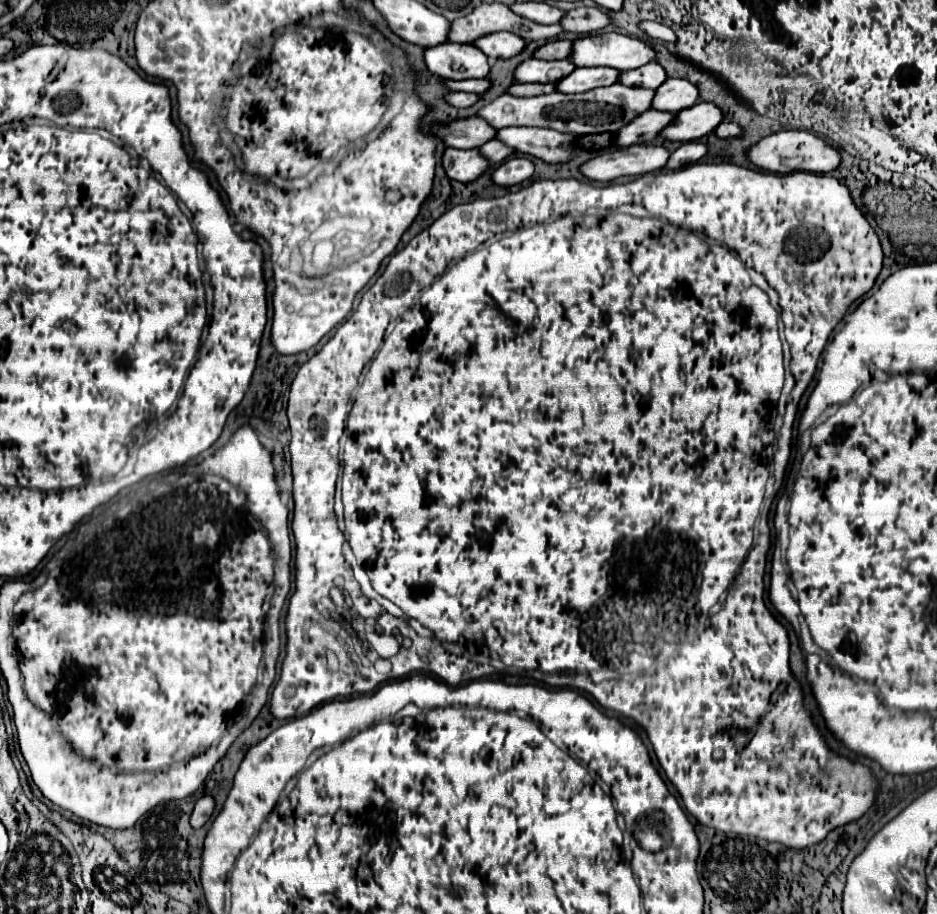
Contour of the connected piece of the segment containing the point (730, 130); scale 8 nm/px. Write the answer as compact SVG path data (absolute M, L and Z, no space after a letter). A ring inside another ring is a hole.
M721 122L715 130L713 130L715 136L719 138L731 138L731 136L739 136L741 134L741 128L735 124L735 122Z

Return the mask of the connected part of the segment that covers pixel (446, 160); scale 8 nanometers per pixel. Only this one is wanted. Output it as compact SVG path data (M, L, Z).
M447 148L443 152L441 164L443 164L447 176L453 178L453 180L459 180L459 182L471 182L471 180L475 180L489 166L489 162L483 156L479 156L479 152L475 148L473 150Z

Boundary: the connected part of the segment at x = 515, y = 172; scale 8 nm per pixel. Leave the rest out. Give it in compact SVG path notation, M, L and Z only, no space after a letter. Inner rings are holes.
M525 156L507 158L491 172L491 182L497 186L515 186L533 174L533 162Z

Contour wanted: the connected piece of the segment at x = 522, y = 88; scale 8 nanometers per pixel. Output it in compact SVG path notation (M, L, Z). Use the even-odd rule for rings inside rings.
M511 84L507 88L507 94L513 94L513 96L539 96L539 94L549 94L549 92L555 92L553 84Z

